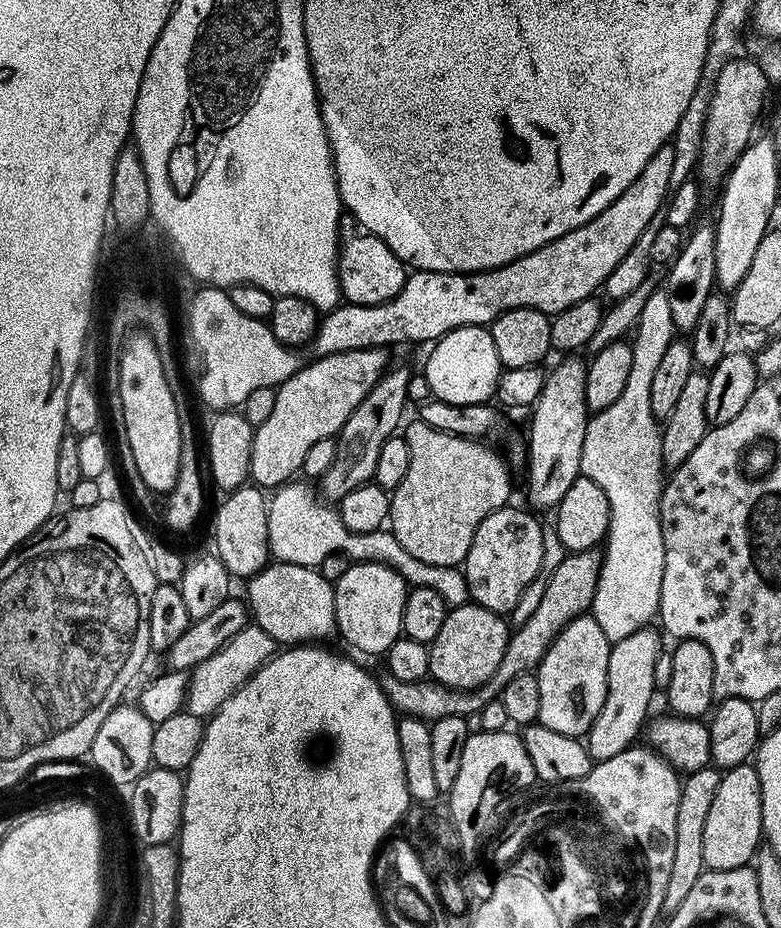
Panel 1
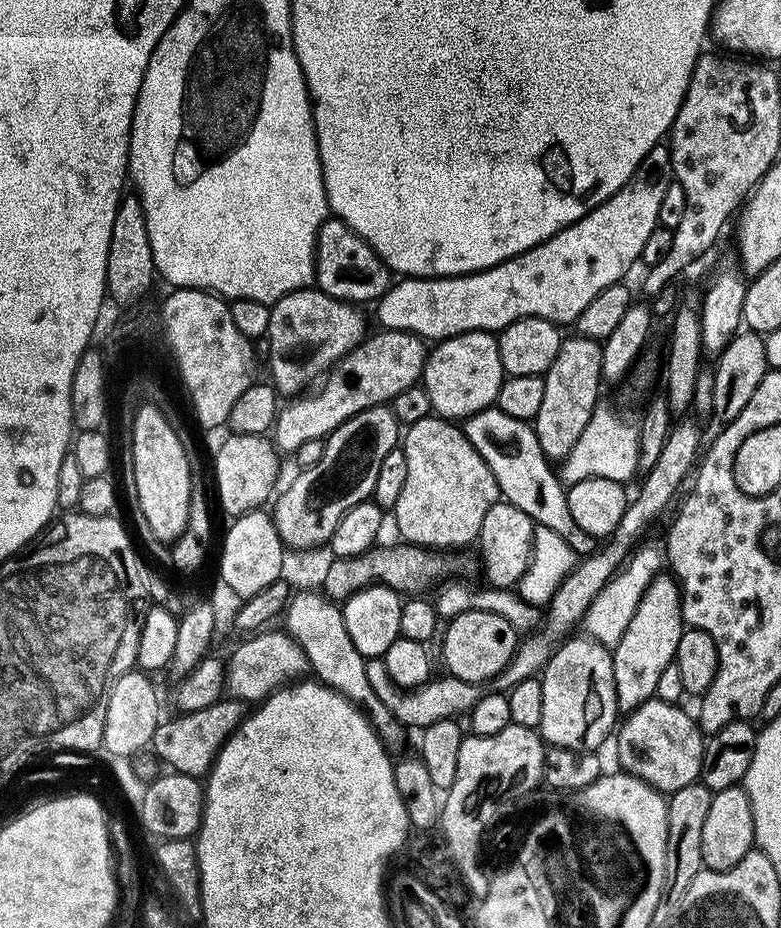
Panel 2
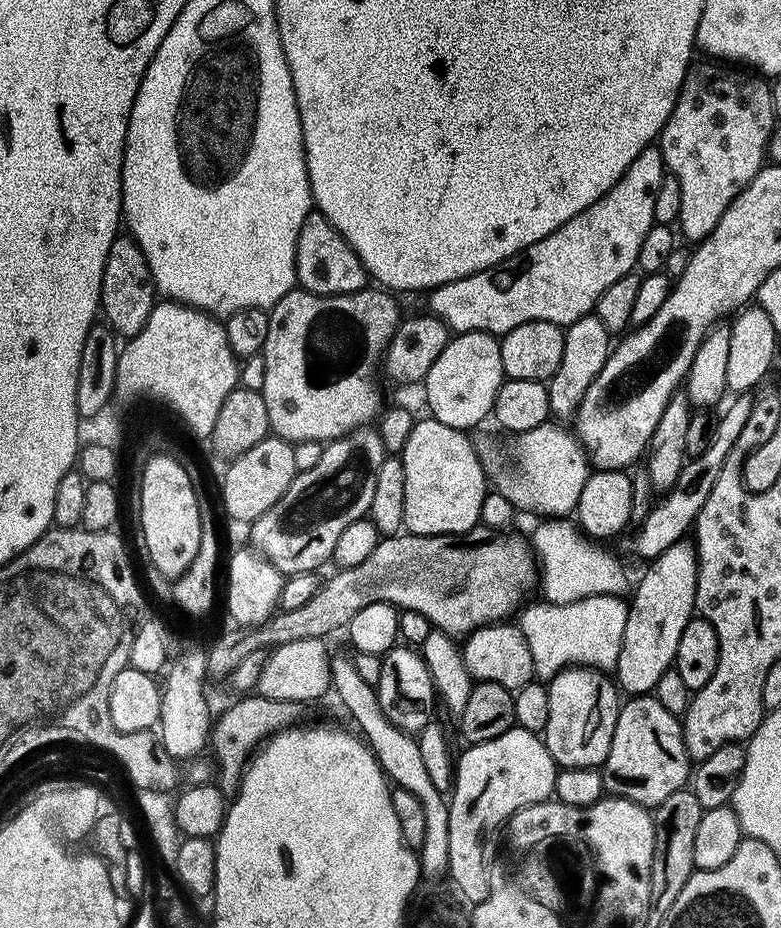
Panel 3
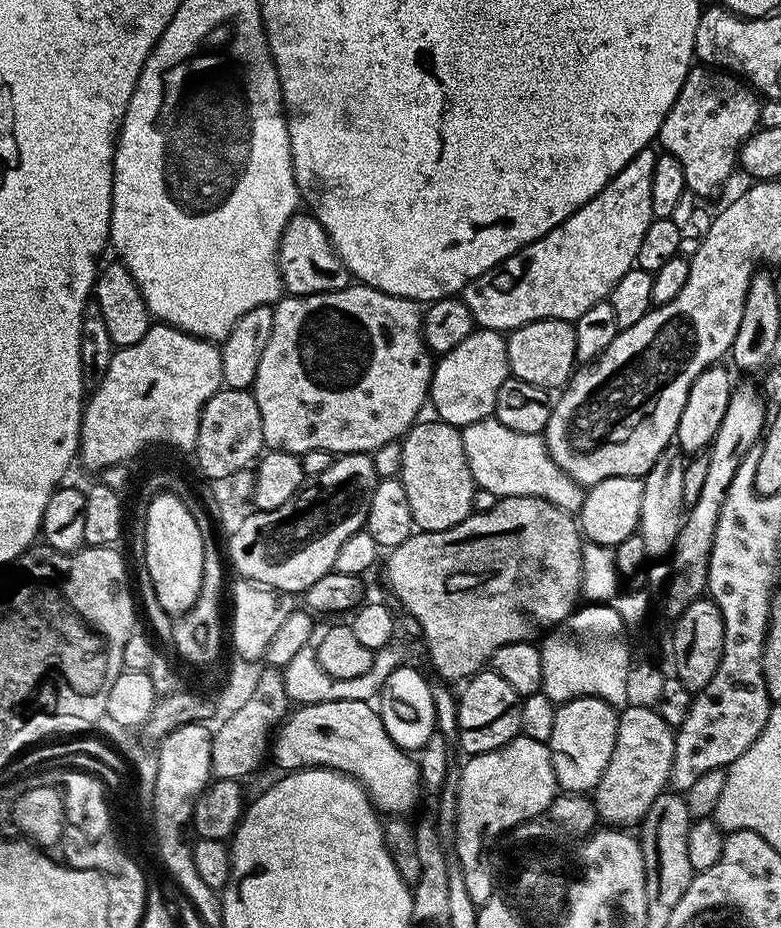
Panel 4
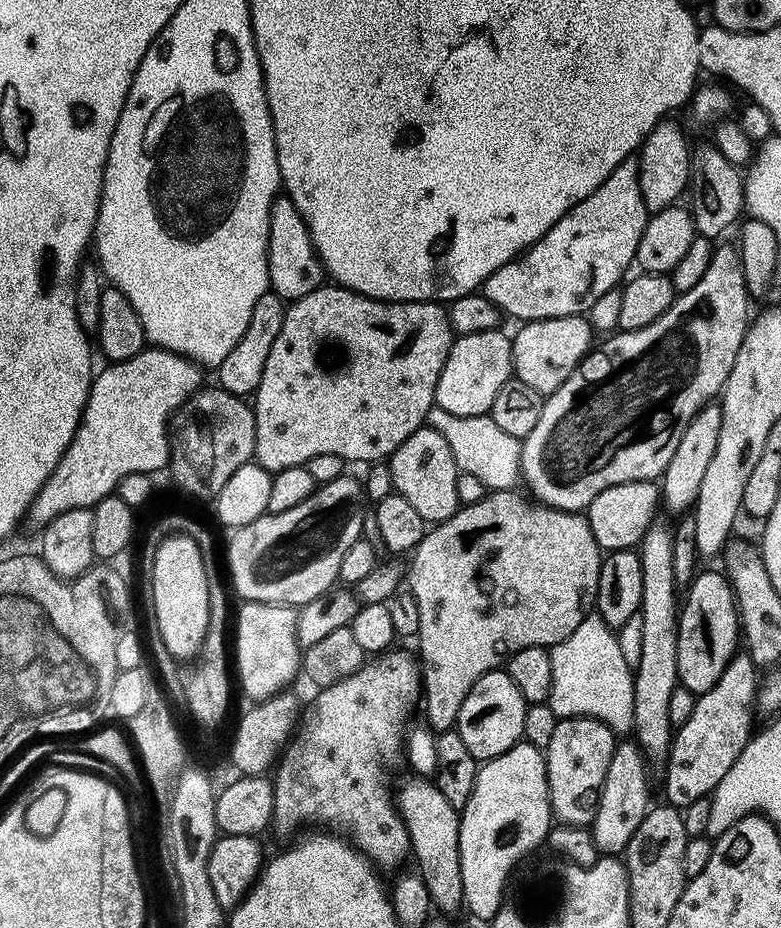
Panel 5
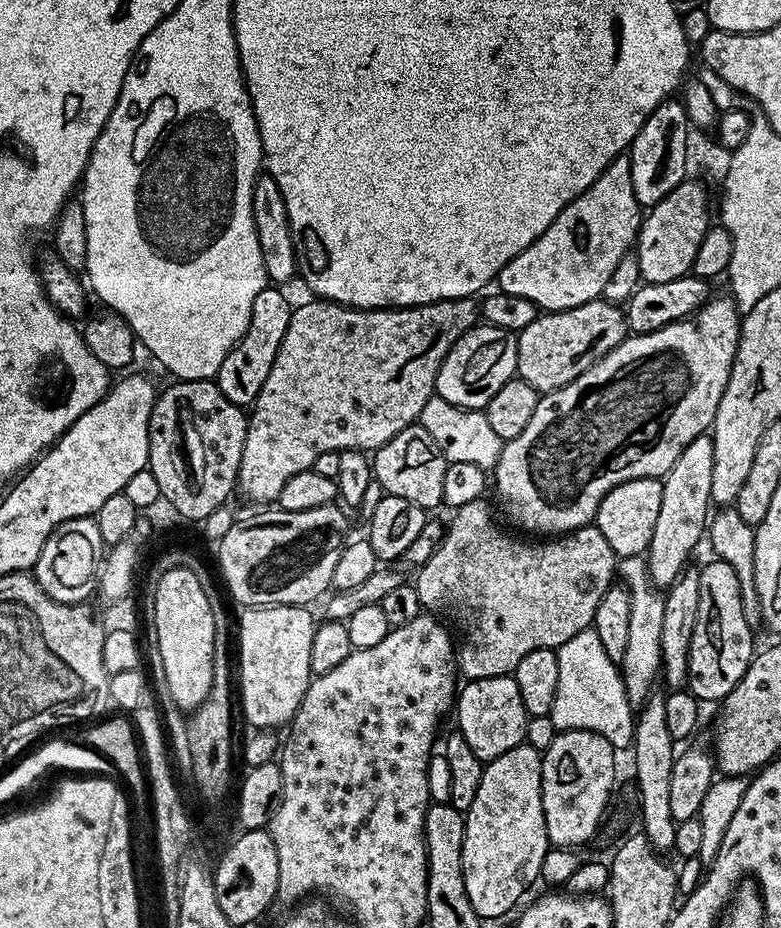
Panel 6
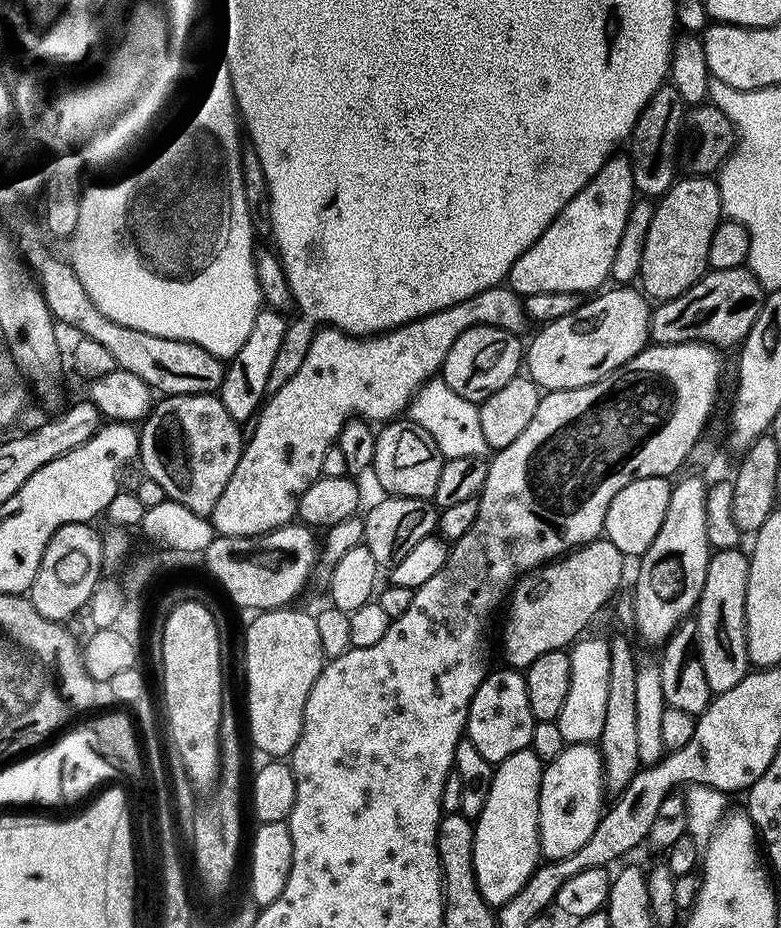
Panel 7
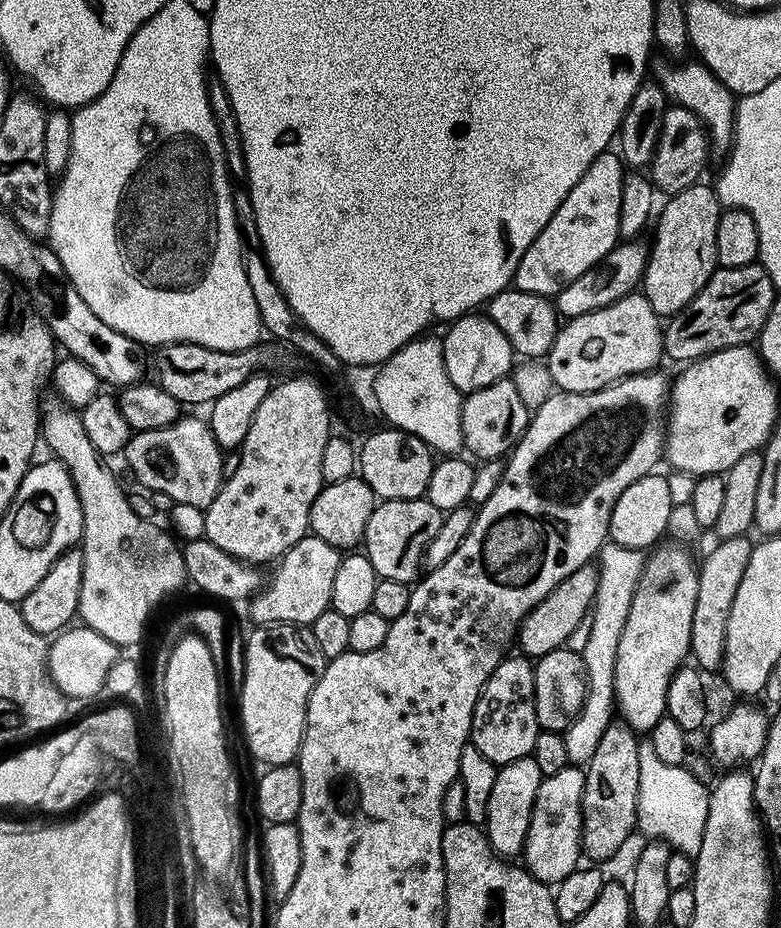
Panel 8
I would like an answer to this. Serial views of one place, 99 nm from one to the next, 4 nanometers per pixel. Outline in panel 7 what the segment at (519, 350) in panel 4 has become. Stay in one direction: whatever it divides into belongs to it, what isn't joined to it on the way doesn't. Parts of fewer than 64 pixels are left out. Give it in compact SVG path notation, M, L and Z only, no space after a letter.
M612 286L609 292L603 292L585 299L588 301L585 304L583 301L570 314L543 325L539 329L540 333L526 344L526 372L537 388L557 392L578 386L590 386L590 382L598 382L602 377L628 365L630 358L634 358L642 349L648 347L650 304L643 291L632 286Z

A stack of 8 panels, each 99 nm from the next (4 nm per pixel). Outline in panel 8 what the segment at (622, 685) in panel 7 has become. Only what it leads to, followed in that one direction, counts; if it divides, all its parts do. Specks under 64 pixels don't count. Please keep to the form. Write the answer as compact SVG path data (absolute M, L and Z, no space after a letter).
M613 722L608 725L606 734L602 734L598 742L598 750L594 750L594 758L590 758L584 772L584 823L582 825L582 852L589 861L608 860L628 840L632 828L637 827L636 803L638 802L638 736L624 722Z

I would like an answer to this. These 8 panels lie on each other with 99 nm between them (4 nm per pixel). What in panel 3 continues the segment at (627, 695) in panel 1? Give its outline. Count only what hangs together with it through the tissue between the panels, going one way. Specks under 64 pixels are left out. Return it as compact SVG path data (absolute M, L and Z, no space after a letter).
M687 539L674 542L670 550L647 565L644 577L635 581L630 596L626 630L622 634L622 650L614 669L614 680L628 694L648 694L676 662L682 630L694 618L698 590L698 558L696 545Z

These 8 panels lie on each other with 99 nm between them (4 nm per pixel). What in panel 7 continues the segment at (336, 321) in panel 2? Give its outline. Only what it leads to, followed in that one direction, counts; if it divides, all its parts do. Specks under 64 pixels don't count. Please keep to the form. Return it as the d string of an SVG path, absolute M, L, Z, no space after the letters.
M497 286L466 298L466 302L446 306L446 310L426 314L400 328L393 328L391 332L374 336L349 336L331 326L321 327L321 332L309 342L296 373L276 393L273 391L265 399L255 417L256 429L252 437L247 437L238 466L234 466L234 474L230 474L230 482L226 482L226 490L222 490L222 498L218 498L212 511L210 521L215 531L222 536L262 536L281 528L283 524L293 523L297 515L294 498L300 497L315 480L320 479L322 458L326 458L326 450L337 443L350 414L367 422L397 419L426 381L441 371L446 354L450 354L450 346L454 346L458 337L466 330L483 324L520 334L526 325L521 297L507 286Z

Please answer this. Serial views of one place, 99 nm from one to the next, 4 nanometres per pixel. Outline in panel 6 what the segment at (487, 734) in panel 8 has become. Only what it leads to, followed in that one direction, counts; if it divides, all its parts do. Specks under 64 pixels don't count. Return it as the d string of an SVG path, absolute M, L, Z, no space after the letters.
M515 675L467 681L454 701L455 716L460 723L458 731L483 762L498 758L506 754L506 750L514 750L514 746L525 743L529 714L526 706L522 706L522 694Z

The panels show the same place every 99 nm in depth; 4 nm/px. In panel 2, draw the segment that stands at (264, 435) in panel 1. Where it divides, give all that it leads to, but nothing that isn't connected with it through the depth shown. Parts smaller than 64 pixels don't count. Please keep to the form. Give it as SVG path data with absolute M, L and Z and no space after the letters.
M376 330L376 333L374 332L357 348L347 352L338 363L332 365L315 387L289 399L277 412L276 422L272 426L270 436L281 453L294 454L298 446L302 446L302 442L324 440L341 422L348 420L354 414L372 408L375 404L388 404L402 391L421 383L424 364L428 361L429 354L425 341L419 336L398 330Z

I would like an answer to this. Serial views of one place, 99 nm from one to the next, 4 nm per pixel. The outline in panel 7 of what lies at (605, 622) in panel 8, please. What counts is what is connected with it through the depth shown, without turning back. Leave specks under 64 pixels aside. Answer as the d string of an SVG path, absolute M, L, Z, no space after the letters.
M591 636L577 640L568 652L570 688L566 694L566 702L562 702L562 710L555 719L558 730L562 730L565 745L595 745L606 722L606 698L610 686L610 650L607 639L599 640L598 637Z

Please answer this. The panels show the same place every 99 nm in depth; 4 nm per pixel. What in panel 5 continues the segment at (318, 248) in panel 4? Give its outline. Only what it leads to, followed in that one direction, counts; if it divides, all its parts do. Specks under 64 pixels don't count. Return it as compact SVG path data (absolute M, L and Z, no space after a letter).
M287 194L277 195L272 203L270 226L268 227L268 286L271 292L278 294L285 302L306 298L325 283L324 265L312 241L310 230L294 202Z

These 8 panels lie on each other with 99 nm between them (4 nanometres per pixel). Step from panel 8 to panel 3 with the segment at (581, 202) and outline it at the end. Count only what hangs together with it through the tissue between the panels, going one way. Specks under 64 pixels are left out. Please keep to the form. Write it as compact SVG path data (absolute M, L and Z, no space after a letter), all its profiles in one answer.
M649 146L642 150L642 154L638 154L638 158L634 158L634 162L630 162L626 174L622 174L620 181L606 194L602 194L598 202L586 206L582 214L570 218L570 222L566 222L546 238L514 253L497 267L487 268L431 289L426 296L427 311L456 334L462 332L503 334L514 330L514 326L539 320L561 326L578 322L578 318L589 315L595 309L598 298L609 286L614 286L618 278L629 275L637 267L638 250L642 250L642 238L646 238L646 234L652 229L654 198L662 186L665 175L666 169L659 147Z

